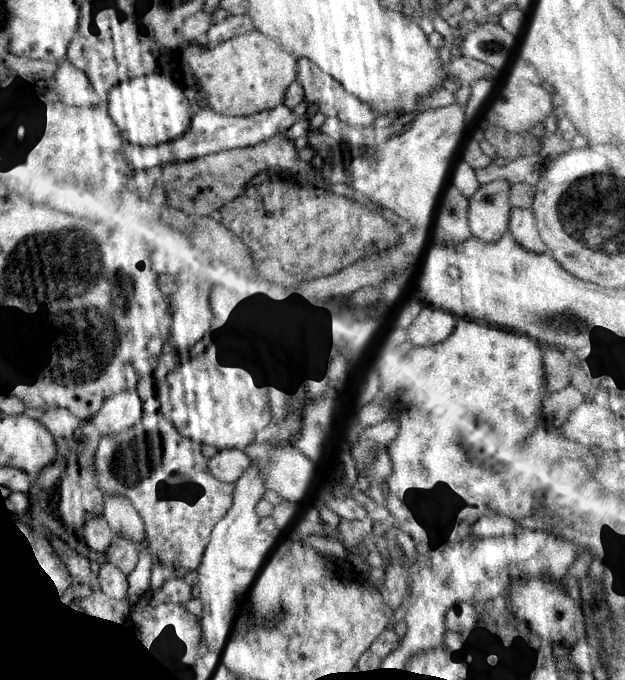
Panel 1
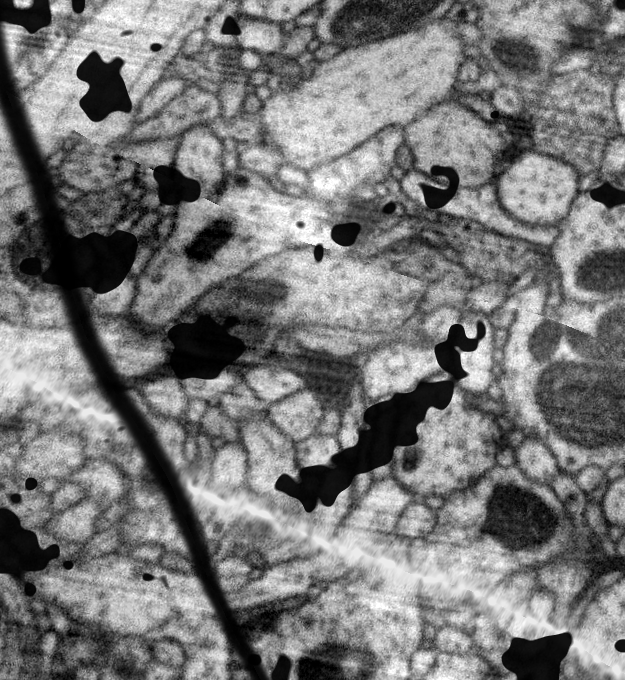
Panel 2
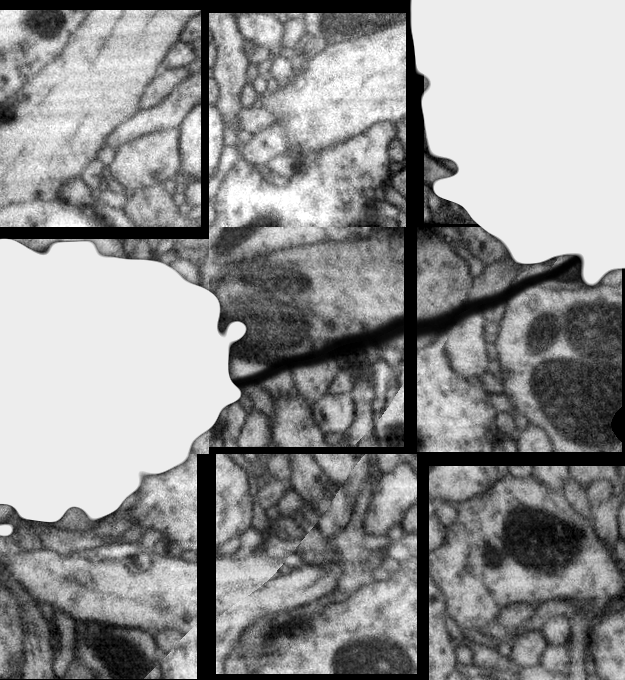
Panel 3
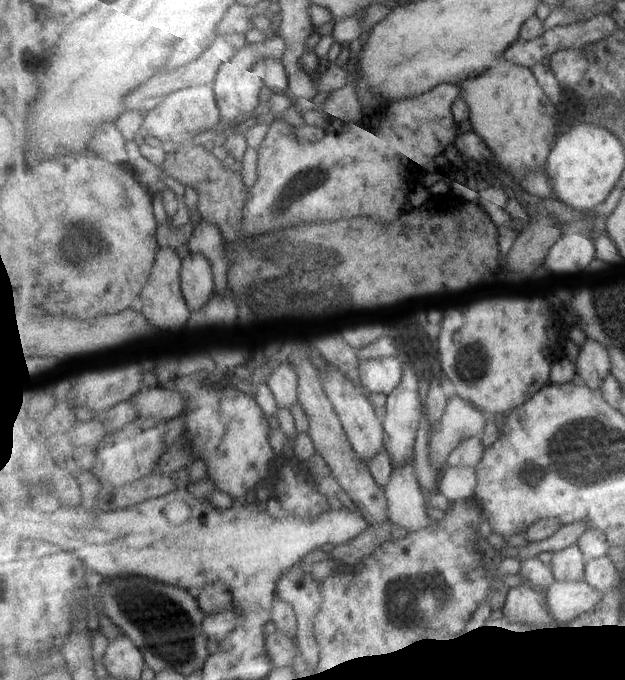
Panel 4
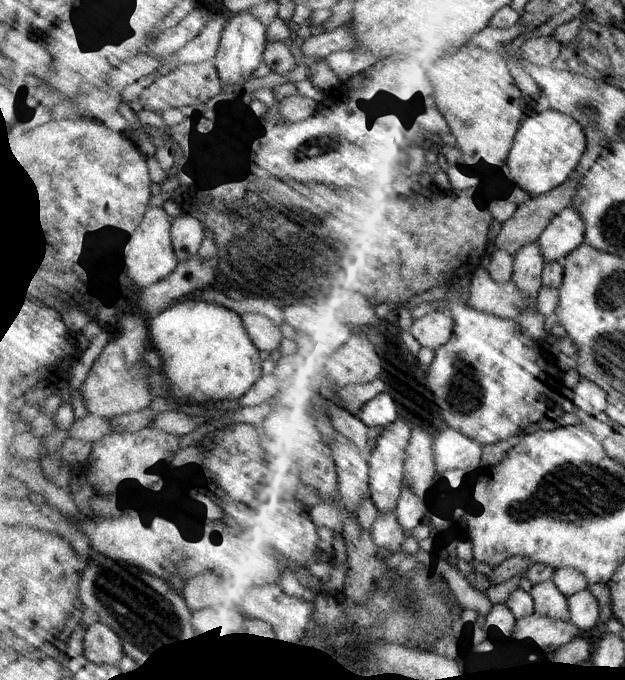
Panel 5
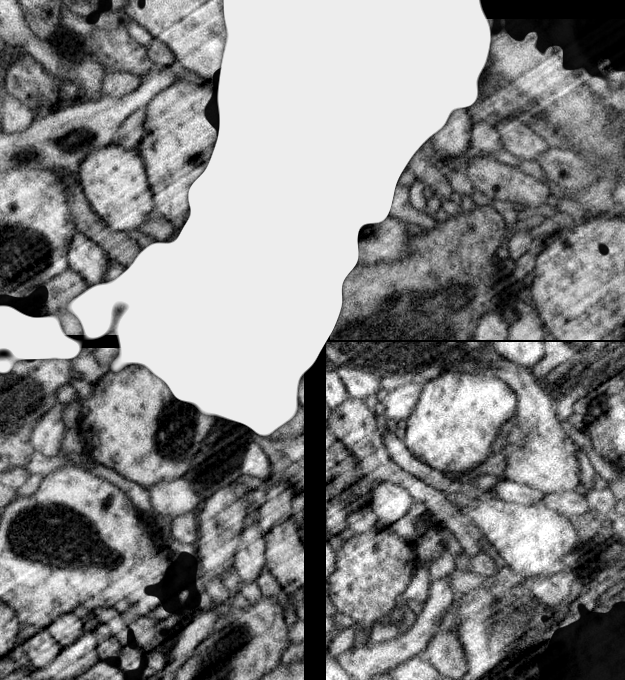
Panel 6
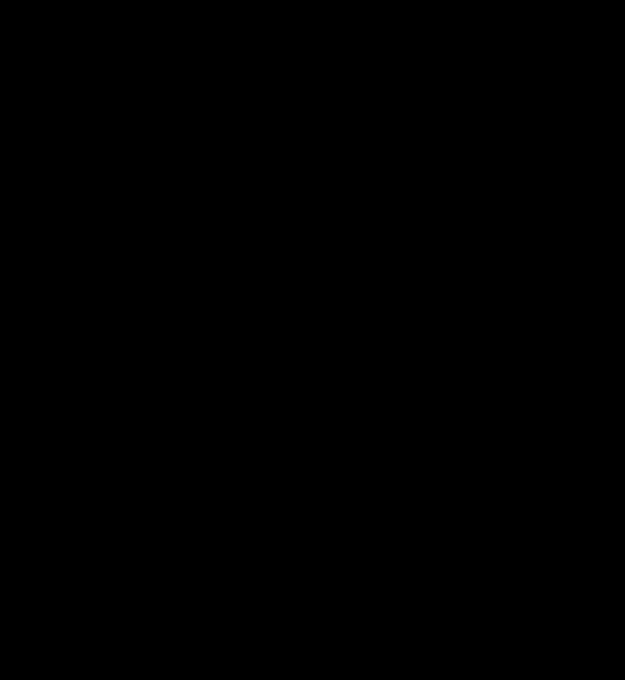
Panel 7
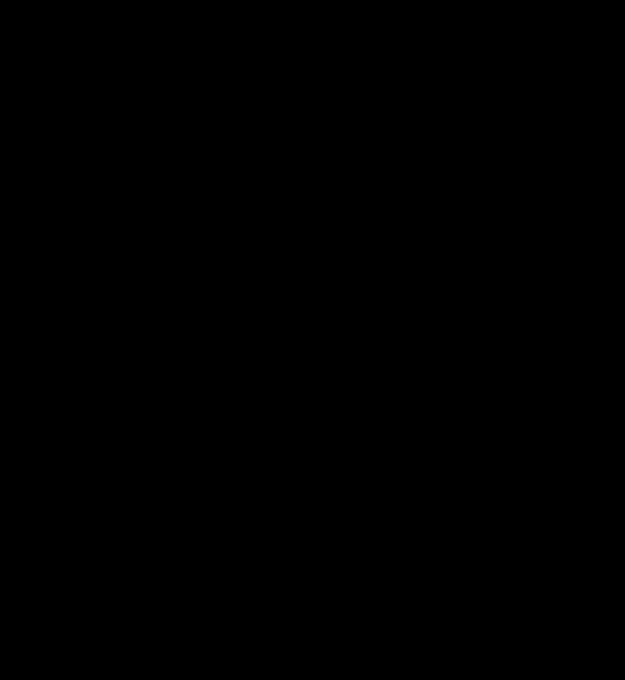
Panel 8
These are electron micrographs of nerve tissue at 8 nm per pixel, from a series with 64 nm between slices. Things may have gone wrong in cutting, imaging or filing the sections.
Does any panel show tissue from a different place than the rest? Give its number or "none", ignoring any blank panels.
none

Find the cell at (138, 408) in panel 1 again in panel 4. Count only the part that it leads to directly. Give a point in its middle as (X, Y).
(593, 363)

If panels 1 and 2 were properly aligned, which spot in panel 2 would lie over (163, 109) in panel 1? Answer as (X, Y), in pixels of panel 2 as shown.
(528, 184)

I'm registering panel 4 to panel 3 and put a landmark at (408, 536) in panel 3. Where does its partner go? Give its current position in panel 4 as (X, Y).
(455, 472)

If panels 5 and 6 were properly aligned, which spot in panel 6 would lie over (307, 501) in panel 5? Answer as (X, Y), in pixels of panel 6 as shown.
(348, 551)

